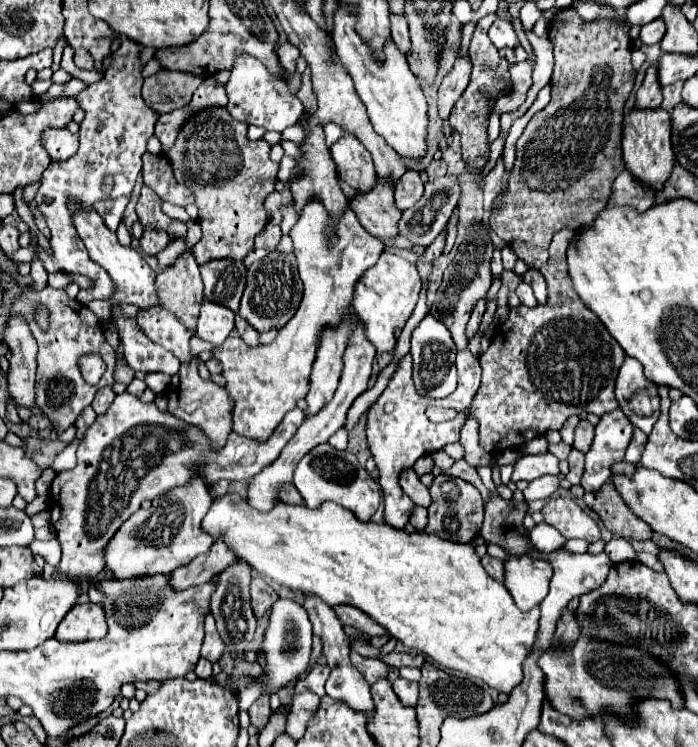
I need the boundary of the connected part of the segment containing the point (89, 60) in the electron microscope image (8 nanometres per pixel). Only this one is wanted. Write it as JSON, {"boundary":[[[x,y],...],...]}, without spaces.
{"boundary":[[[76,49],[76,53],[74,53],[74,63],[76,63],[76,67],[80,67],[80,69],[94,69],[94,57],[92,57],[88,51],[82,51],[82,49]]]}

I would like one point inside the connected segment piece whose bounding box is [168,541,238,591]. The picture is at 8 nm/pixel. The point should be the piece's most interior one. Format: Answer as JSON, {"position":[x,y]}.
{"position":[203,568]}

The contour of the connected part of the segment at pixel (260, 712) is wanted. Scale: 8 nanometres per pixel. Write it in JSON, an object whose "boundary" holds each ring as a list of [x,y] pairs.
{"boundary":[[[260,695],[260,697],[254,701],[254,705],[248,709],[248,713],[250,713],[250,721],[252,721],[258,729],[264,729],[264,725],[268,723],[268,717],[270,717],[270,713],[272,713],[268,695]]]}

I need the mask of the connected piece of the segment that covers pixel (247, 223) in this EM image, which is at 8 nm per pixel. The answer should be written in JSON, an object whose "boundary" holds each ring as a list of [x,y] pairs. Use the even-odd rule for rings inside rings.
{"boundary":[[[206,109],[194,115],[180,131],[174,147],[166,151],[166,157],[172,163],[174,177],[178,183],[184,181],[186,187],[194,193],[194,203],[198,207],[198,223],[202,227],[202,239],[194,245],[192,253],[202,265],[212,259],[244,259],[248,251],[254,249],[254,237],[266,227],[268,213],[264,209],[264,199],[274,191],[278,183],[278,163],[270,159],[270,145],[264,139],[250,141],[246,137],[246,123],[234,121],[226,109]]]}

